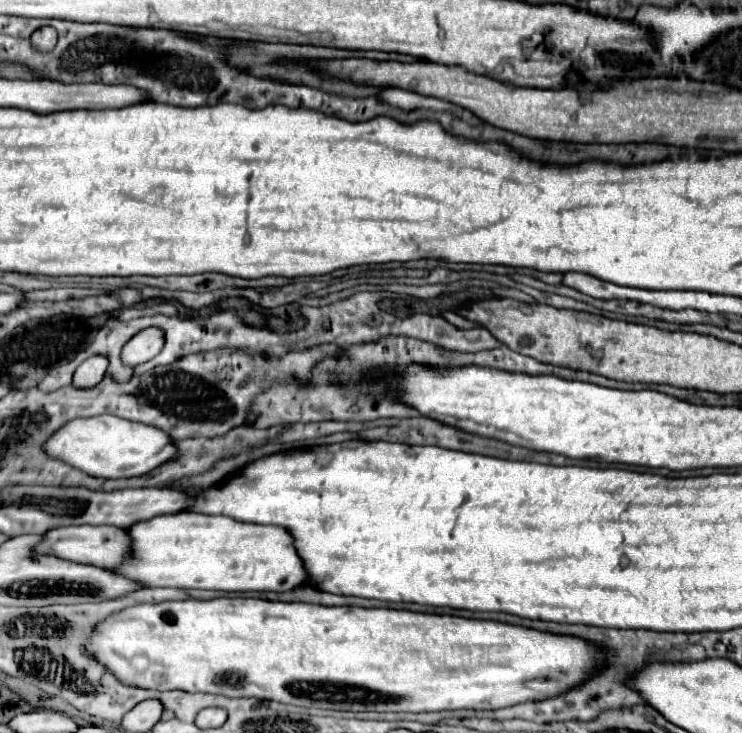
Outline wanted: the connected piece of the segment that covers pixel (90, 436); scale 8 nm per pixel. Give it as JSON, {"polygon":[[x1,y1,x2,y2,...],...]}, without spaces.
{"polygon":[[99,415,87,419,73,419,59,427,51,439,43,443,43,453,51,455,51,459,63,459,63,463,71,463,71,467,103,479,119,479,119,477,137,477,153,471,161,463,173,459,177,455,171,437,151,425,133,423,113,415]]}

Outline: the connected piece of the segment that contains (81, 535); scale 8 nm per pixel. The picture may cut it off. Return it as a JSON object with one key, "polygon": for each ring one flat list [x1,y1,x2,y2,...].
{"polygon":[[81,525,81,527,57,527,43,535,43,543,35,547,35,555,43,555,43,551,51,551,51,555,59,555,59,559,71,559,73,563,91,563,95,567,113,567,129,553,129,537,125,529,111,525]]}

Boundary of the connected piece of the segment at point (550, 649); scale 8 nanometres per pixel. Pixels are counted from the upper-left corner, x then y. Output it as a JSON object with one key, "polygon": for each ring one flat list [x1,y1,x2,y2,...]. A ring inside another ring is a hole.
{"polygon":[[211,599,211,601,163,601,163,603,147,603,133,605,123,611,109,615,93,627,85,643,85,655,103,665,115,679,123,685,155,689,155,691,187,691,187,693,211,693,223,697,257,697,267,701,267,697,281,697,281,703,299,705,299,707,315,707,315,709,335,709,335,711,443,711,443,709,501,709,511,707,525,701,547,699,559,695,579,681,587,679,591,671,599,669,605,661,605,653,595,645,569,635,549,635,527,627,503,625,497,621,473,621,451,615,423,615,413,611,395,611,395,609,365,609,365,607,325,607,311,603,283,603,283,601,265,601,265,599]]}

